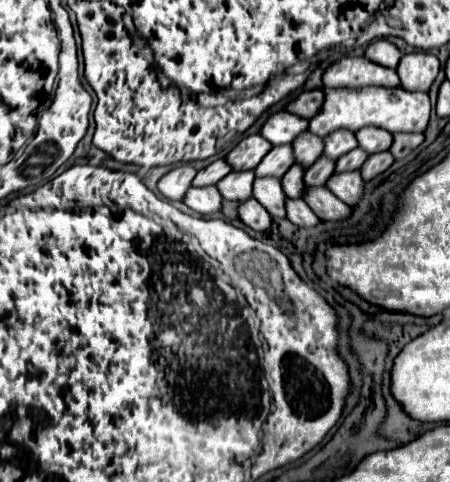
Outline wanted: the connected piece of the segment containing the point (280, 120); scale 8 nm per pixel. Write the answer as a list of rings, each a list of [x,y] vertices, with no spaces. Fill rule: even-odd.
[[[282,110],[282,112],[274,112],[266,118],[266,122],[260,128],[260,136],[266,138],[272,146],[290,144],[306,128],[308,128],[308,120],[302,120],[286,110]]]

